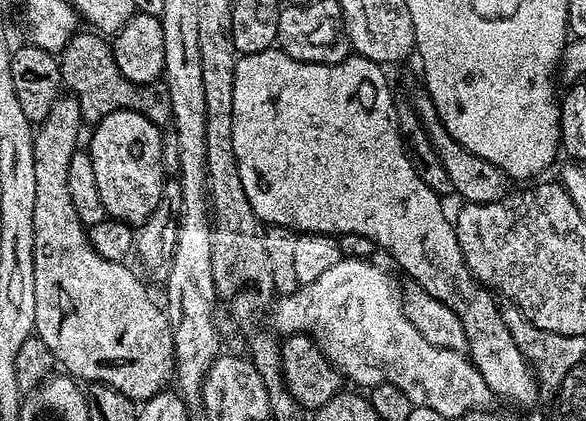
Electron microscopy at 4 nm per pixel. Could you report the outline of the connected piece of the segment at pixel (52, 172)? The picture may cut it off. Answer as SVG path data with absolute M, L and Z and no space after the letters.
M60 94L57 101L53 101L53 109L49 109L49 117L45 117L43 123L38 124L35 131L35 144L33 145L33 170L37 176L37 197L33 208L33 285L37 300L37 317L35 318L35 335L49 347L49 353L55 358L59 367L63 366L68 376L76 380L90 381L91 383L104 383L121 393L125 397L136 401L146 401L152 399L159 391L164 390L172 382L175 373L175 346L173 345L173 333L171 332L171 323L167 320L166 310L162 306L155 304L153 296L147 292L145 284L139 280L139 275L135 271L130 271L127 263L118 263L109 261L101 257L91 248L87 242L87 228L77 217L77 209L73 209L73 200L69 194L69 161L73 161L73 153L77 150L75 143L79 139L79 123L84 122L81 109L77 101L69 94Z

